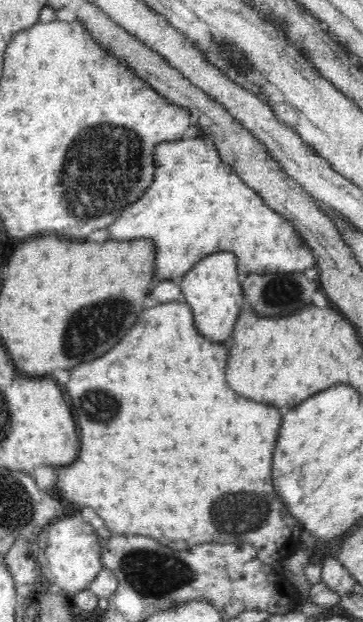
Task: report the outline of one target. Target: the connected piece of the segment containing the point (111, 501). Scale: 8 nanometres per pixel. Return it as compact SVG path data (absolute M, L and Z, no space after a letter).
M183 295L179 300L167 302L159 307L151 307L141 315L141 323L129 331L127 339L113 347L107 355L101 359L95 359L91 363L81 363L71 370L71 379L67 383L67 393L73 403L73 415L81 429L81 453L69 467L61 467L57 471L55 487L61 491L69 507L82 509L93 507L97 511L98 520L104 522L112 534L119 535L145 535L157 539L161 545L171 547L175 551L193 549L201 543L248 543L258 550L258 556L263 562L277 566L285 557L291 556L299 547L303 524L287 511L285 501L277 493L273 485L273 451L279 439L281 429L281 411L277 407L257 403L251 399L245 399L237 395L233 389L225 383L225 367L229 359L231 347L223 342L211 340L205 334L201 335L195 327L195 316L189 302Z

